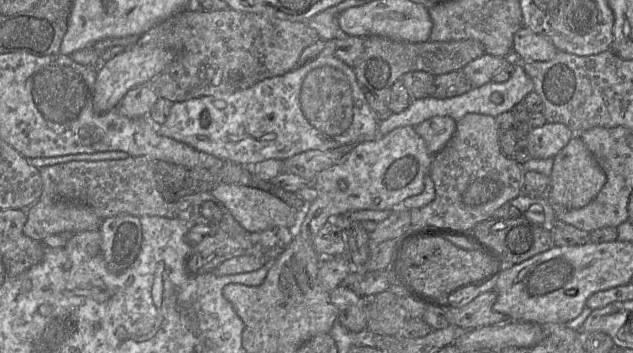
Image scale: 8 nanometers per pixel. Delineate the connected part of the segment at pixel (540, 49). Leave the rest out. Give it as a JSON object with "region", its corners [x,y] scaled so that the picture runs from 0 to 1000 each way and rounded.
{"region":[[[825,76],[812,99],[807,161],[821,173],[859,176],[875,164],[882,147],[866,108]]]}

